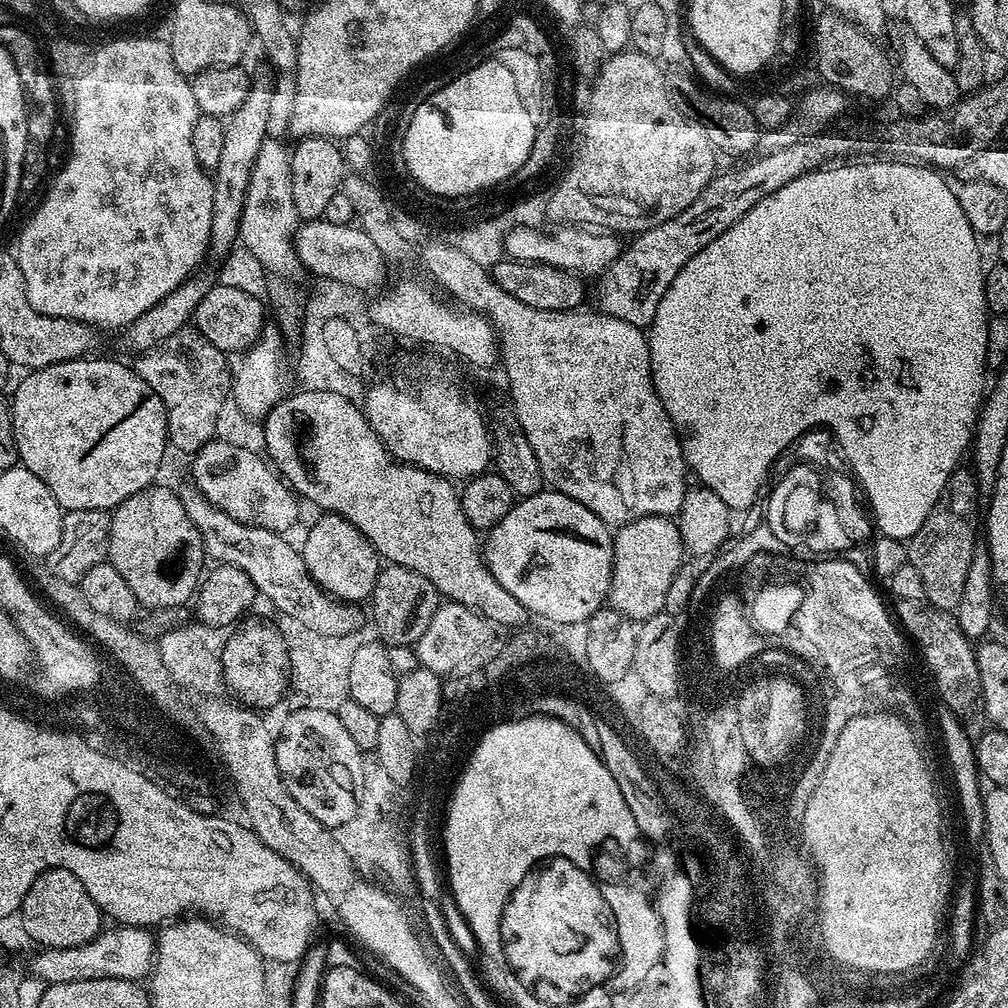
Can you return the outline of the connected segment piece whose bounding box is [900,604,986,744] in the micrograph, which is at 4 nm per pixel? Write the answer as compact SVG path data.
M922 604L907 605L906 613L900 616L905 633L922 648L922 654L932 674L935 691L958 721L965 727L966 735L976 743L985 733L981 675L978 671L976 651L971 639L961 630L955 615L947 609L938 609Z

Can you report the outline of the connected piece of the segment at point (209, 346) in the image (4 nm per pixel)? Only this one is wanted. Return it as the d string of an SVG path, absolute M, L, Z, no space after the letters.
M185 326L180 328L170 338L158 342L150 350L139 353L135 357L134 370L145 382L162 398L166 418L168 419L168 442L174 449L180 452L194 454L202 446L206 445L216 435L218 426L218 416L224 403L230 400L230 389L232 387L233 369L228 366L229 357L214 342L210 342L201 332L196 331L195 327Z

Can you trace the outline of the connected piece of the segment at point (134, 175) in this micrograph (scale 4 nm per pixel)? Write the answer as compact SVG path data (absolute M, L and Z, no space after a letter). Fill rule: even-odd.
M158 38L152 40L108 40L102 43L104 52L100 52L100 60L96 60L96 68L92 68L92 72L88 72L88 77L85 80L80 80L79 91L77 93L77 108L76 108L76 122L70 127L72 133L72 153L68 156L68 161L64 164L64 169L56 176L56 181L52 184L52 189L48 192L48 197L40 204L40 209L33 214L28 220L28 225L20 232L20 241L16 244L14 255L16 257L16 264L22 270L22 278L26 286L26 298L30 302L30 306L34 306L34 310L38 310L47 316L57 316L58 318L70 318L77 320L83 324L90 324L97 329L103 328L117 328L123 330L129 324L133 324L136 319L142 314L146 314L146 310L150 310L150 306L154 306L159 300L165 300L167 296L174 291L178 285L184 283L197 271L196 267L204 260L204 255L207 257L210 252L210 245L212 243L212 212L214 211L214 190L212 189L212 176L204 169L198 162L198 158L194 158L194 146L190 142L190 137L194 134L194 122L197 118L196 103L194 102L194 90L192 89L192 82L189 77L185 76L183 72L177 70L174 66L174 60L170 60L168 52L162 47L162 41Z

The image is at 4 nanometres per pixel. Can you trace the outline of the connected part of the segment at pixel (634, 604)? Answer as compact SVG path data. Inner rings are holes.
M647 516L629 524L619 525L612 538L612 581L607 603L633 622L646 621L654 614L664 611L666 589L670 587L670 581L676 571L685 563L684 556L686 557L686 549L679 523L675 519L667 516Z

